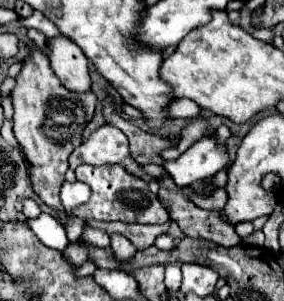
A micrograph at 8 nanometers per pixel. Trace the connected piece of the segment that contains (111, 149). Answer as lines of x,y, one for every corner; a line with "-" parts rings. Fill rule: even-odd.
102,126
96,132
90,134
88,140
84,140
72,154
70,154
70,168
76,168
80,164
94,164
94,166
102,166
102,164
120,164
124,168
128,168
128,172
132,172
134,176
146,180
146,182
160,182
158,178
146,174
130,156
128,152
128,140
126,136
114,128
114,126

